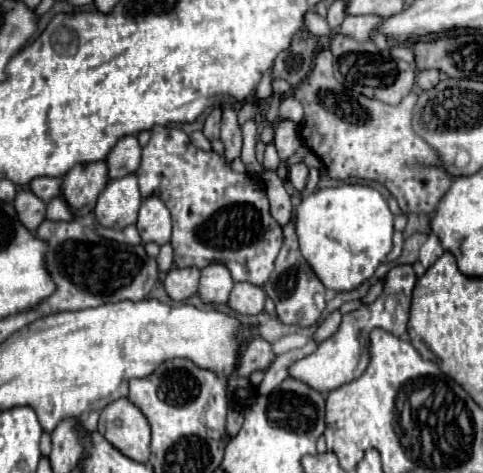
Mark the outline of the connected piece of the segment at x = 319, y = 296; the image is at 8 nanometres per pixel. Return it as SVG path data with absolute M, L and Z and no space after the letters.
M289 221L289 225L283 227L283 233L285 233L285 241L283 241L281 253L275 261L275 271L269 277L269 281L265 283L265 291L275 301L275 311L285 325L309 327L309 325L317 323L317 319L321 317L321 313L325 309L325 287L317 279L317 275L313 273L313 269L309 267L309 263L303 259L303 255L299 251L295 223Z

